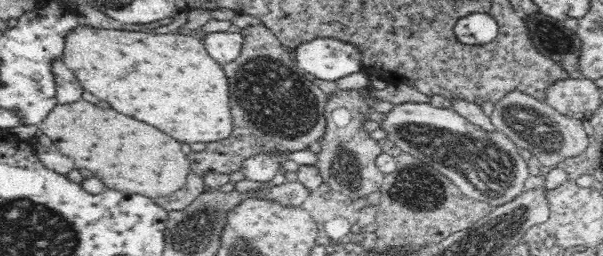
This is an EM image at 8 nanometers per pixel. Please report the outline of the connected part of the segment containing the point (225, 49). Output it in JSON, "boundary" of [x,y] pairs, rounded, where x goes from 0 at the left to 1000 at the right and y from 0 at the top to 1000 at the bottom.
{"boundary":[[[350,125],[337,133],[335,156],[343,207],[367,254],[390,238],[401,203],[401,133]]]}

